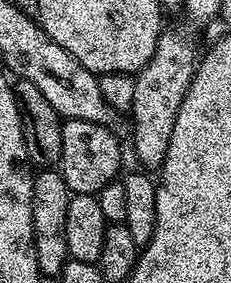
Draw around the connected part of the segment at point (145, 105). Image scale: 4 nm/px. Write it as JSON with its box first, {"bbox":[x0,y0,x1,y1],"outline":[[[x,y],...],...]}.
{"bbox":[130,27,198,169],"outline":[[[184,27],[173,31],[161,30],[160,40],[154,49],[154,57],[134,78],[134,101],[130,118],[132,118],[132,151],[141,168],[159,169],[166,161],[166,149],[170,149],[170,137],[174,134],[174,120],[178,118],[178,109],[190,89],[190,81],[196,75],[198,50],[196,39]]]}

